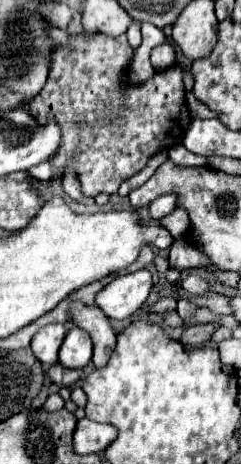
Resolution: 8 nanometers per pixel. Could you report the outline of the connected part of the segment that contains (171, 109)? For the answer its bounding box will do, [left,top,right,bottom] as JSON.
[24,35,192,197]

